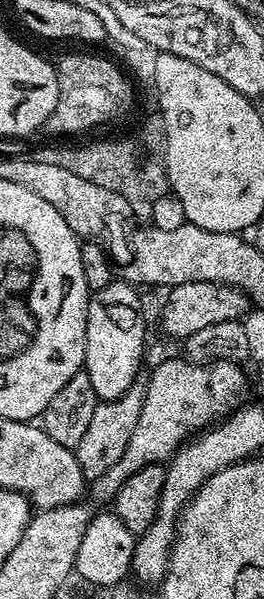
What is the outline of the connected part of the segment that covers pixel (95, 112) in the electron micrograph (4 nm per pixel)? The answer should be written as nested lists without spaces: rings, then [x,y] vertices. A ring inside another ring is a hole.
[[[94,52],[67,53],[55,65],[59,84],[57,107],[49,115],[45,129],[51,133],[83,133],[98,125],[107,125],[123,117],[131,109],[135,97],[127,77],[107,57],[94,57]]]

